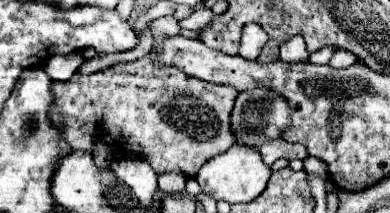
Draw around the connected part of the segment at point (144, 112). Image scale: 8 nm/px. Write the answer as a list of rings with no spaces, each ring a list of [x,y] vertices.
[[[118,66],[100,70],[86,78],[86,82],[52,82],[52,92],[56,96],[52,120],[64,130],[64,138],[70,142],[72,148],[90,152],[94,148],[94,138],[104,140],[108,146],[112,138],[116,148],[124,146],[128,152],[140,154],[158,174],[182,170],[186,176],[194,176],[204,164],[204,160],[226,152],[236,142],[230,128],[230,112],[238,90],[232,86],[216,86],[202,82],[198,78],[186,76],[182,70],[176,68],[166,68],[166,84],[156,82],[160,80],[144,78],[134,72],[120,72]]]

